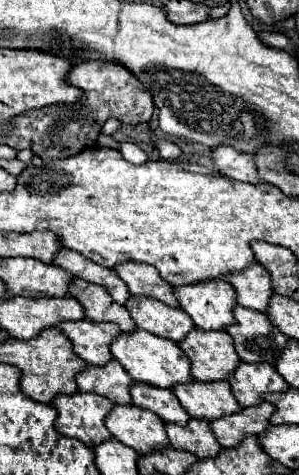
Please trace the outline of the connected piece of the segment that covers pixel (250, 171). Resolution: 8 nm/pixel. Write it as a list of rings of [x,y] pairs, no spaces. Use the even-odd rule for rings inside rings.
[[[213,147],[211,149],[211,161],[217,169],[217,173],[225,175],[225,177],[233,177],[237,181],[249,181],[249,183],[257,183],[261,181],[257,177],[255,165],[253,165],[253,157],[251,155],[243,155],[239,151],[235,151],[233,147]]]

